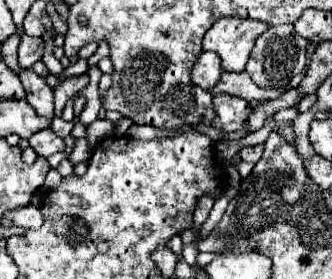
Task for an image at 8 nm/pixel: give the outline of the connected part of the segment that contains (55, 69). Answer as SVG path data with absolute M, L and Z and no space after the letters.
M49 37L49 43L43 43L45 45L45 55L43 55L43 63L45 63L45 67L47 67L47 71L51 73L51 75L61 75L63 73L63 65L53 57L53 39Z

